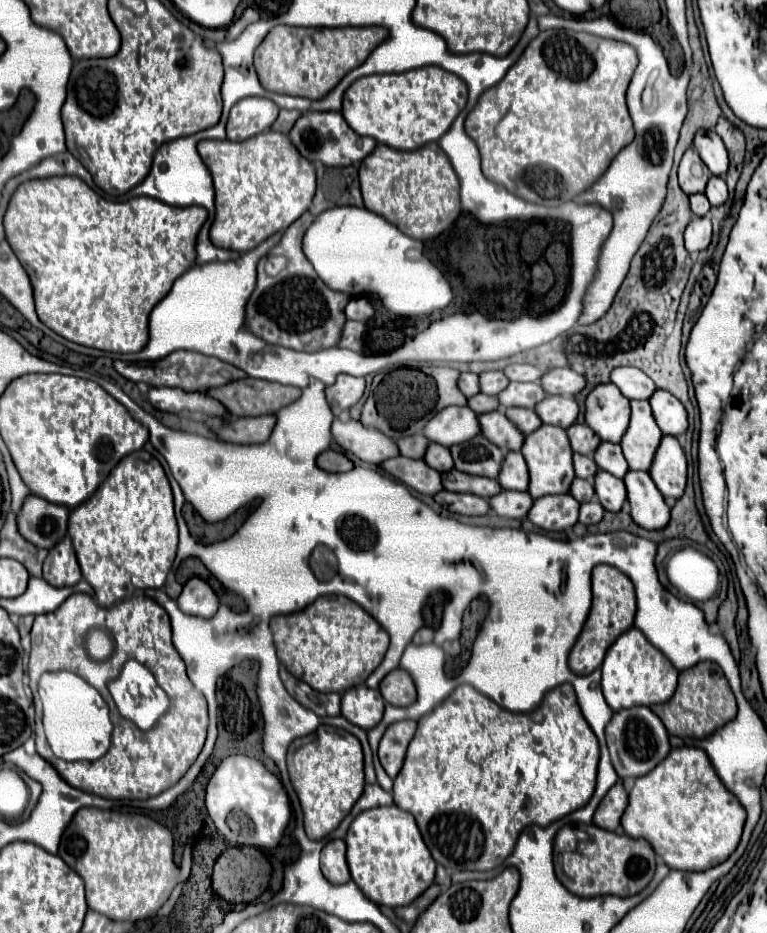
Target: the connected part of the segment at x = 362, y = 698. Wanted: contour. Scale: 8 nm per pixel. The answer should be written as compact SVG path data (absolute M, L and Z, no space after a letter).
M365 684L349 688L341 698L341 714L355 726L371 730L383 718L385 700L379 690L373 690Z

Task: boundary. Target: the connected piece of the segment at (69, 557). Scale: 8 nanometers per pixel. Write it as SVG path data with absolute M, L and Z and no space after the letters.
M65 536L57 546L49 550L43 562L43 578L51 586L73 586L81 580L81 570L69 536Z

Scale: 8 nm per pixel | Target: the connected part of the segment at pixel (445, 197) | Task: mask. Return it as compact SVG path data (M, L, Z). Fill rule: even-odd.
M379 144L359 168L365 208L387 218L393 226L417 240L431 240L445 232L461 214L459 178L439 144L403 152Z

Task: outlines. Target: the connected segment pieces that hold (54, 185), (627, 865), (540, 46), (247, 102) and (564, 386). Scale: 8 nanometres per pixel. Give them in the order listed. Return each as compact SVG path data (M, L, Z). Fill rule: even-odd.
M53 176L53 178L45 178L45 180L23 182L15 190L15 194L9 202L3 224L5 224L7 242L11 244L15 256L19 258L19 262L23 264L23 268L27 270L27 274L31 278L39 320L45 326L49 326L53 332L57 332L59 336L63 336L75 344L83 344L89 348L99 348L99 350L115 352L115 354L129 354L129 352L139 352L145 348L145 344L149 342L149 314L151 314L151 310L171 290L173 282L193 266L195 256L197 256L195 254L195 240L197 240L197 234L199 234L205 220L207 220L207 210L201 210L201 208L173 208L173 206L165 206L165 202L157 202L155 198L145 198L145 196L137 196L137 198L131 198L127 202L111 202L111 200L101 198L97 192L93 192L77 176Z
M593 824L565 826L555 838L555 872L561 884L575 896L593 898L603 894L633 896L639 894L653 878L657 862L653 846L647 840L613 836Z
M575 30L539 32L505 78L481 94L465 120L465 132L479 148L485 178L541 206L561 206L591 188L609 168L615 154L635 138L635 128L625 106L625 92L637 62L637 52L627 42Z
M243 98L229 114L227 138L233 142L247 140L263 130L269 130L279 116L279 106L269 98Z
M553 368L541 378L541 386L547 394L559 394L559 396L575 396L585 388L585 376L573 372L571 368Z

